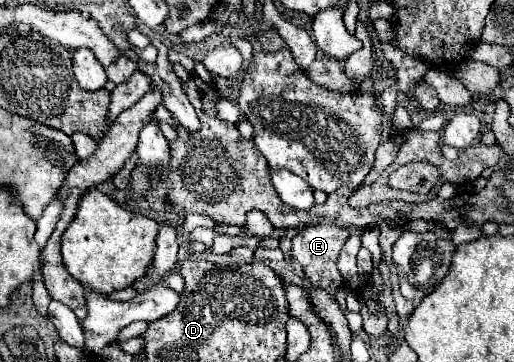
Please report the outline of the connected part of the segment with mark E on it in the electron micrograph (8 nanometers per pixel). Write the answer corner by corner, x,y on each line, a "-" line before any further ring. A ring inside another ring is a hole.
319,222
303,228
291,241
291,255
296,262
303,266
305,276
311,282
311,286
325,290
333,298
337,296
337,290
345,286
345,278
341,276
341,272
337,268
337,258
343,250
343,244
345,244
347,238
349,238
347,228
327,224
327,222

